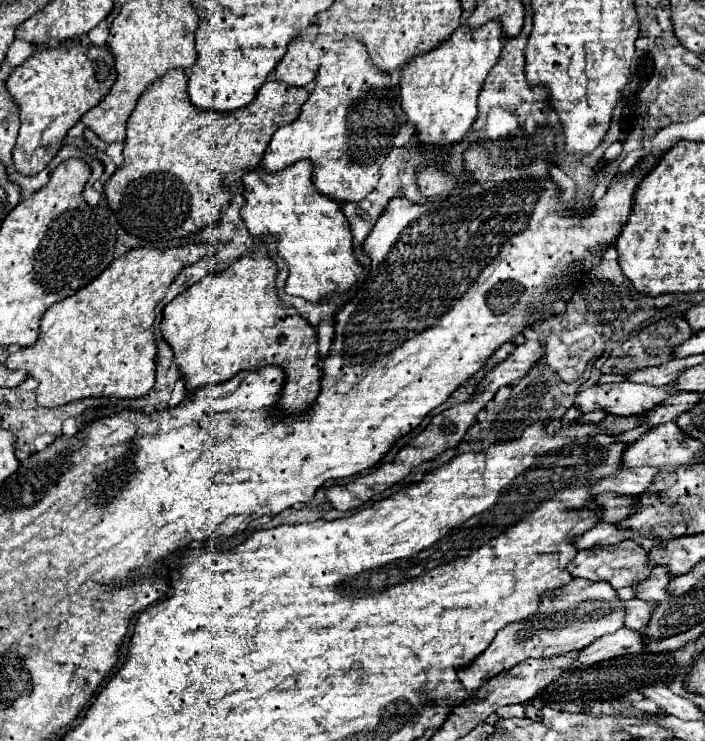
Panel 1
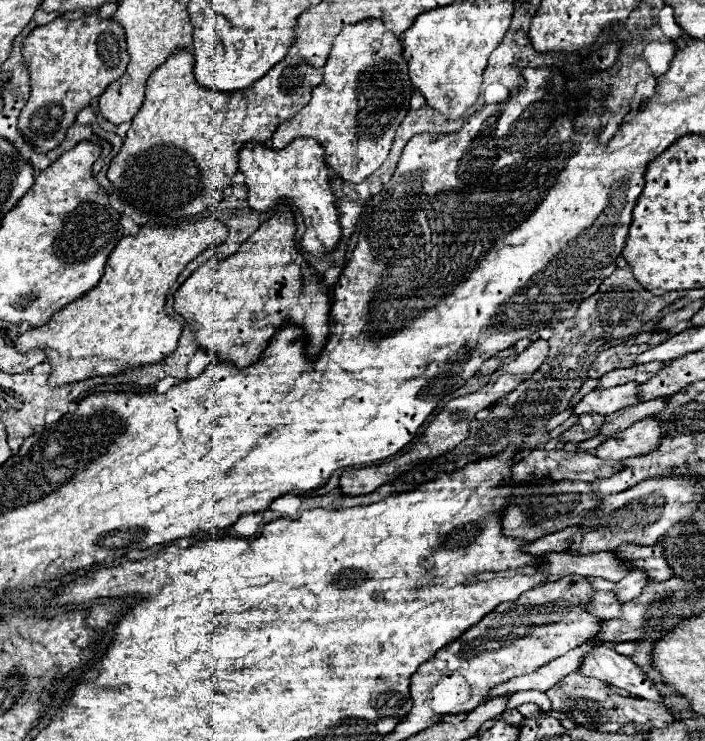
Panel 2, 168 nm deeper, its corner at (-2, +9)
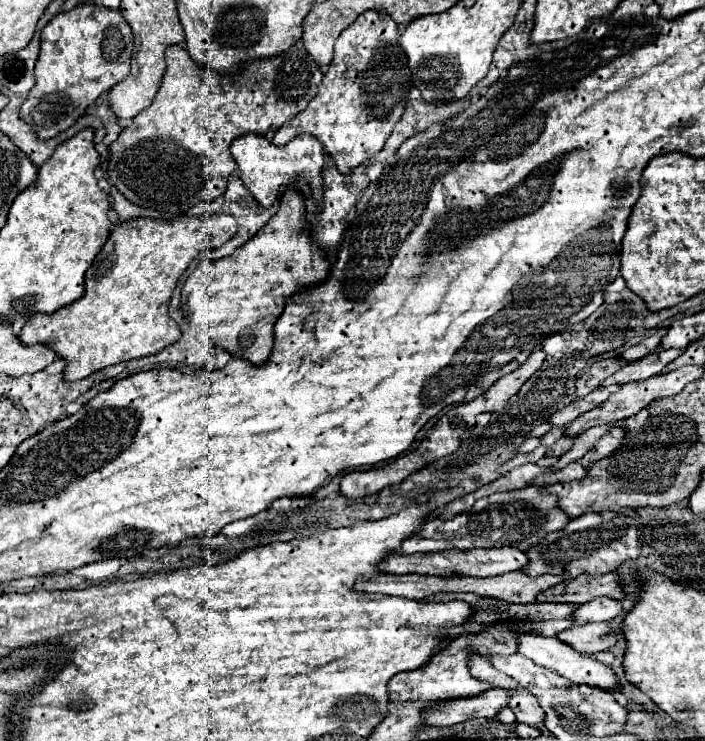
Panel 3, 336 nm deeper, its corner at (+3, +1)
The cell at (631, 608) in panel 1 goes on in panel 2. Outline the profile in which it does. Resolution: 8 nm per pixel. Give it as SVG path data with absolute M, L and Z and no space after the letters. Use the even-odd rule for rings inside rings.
M596 592L592 610L596 612L598 618L610 620L610 618L616 618L622 614L622 604L620 604L620 600L616 600L616 596L612 592Z

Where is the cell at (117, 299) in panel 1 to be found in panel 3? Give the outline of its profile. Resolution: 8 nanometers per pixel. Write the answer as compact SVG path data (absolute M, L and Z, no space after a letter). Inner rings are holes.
M231 214L183 216L171 222L135 218L115 224L111 230L101 254L85 274L85 294L79 302L53 314L33 314L19 334L23 344L43 342L65 358L69 364L63 378L69 382L119 362L155 354L177 342L181 330L169 318L169 300L177 280L199 252L231 240L237 234L237 220Z

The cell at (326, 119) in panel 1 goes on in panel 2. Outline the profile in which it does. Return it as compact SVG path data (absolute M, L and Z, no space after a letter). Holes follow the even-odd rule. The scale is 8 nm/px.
M370 18L356 24L350 24L340 30L340 34L334 38L332 52L324 66L324 80L312 90L312 100L290 120L284 120L274 136L272 136L272 148L280 150L286 148L296 138L314 138L324 148L326 166L342 180L346 182L366 182L386 160L388 150L392 146L392 140L396 136L396 128L404 120L410 104L410 96L414 92L414 86L408 78L406 60L402 56L402 44L398 36L388 34L384 22Z

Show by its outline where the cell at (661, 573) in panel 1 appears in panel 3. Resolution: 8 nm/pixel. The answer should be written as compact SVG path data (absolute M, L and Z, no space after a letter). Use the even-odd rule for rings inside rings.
M597 598L593 602L577 606L577 610L571 614L575 624L589 624L589 622L607 622L613 620L617 614L621 614L621 602L613 598Z

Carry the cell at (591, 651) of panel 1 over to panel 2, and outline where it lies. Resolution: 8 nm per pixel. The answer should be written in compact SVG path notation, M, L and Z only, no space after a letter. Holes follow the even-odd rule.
M588 640L584 642L582 646L550 660L548 664L540 666L538 670L534 670L532 674L526 674L526 676L518 676L518 678L512 678L508 682L504 682L502 686L494 688L490 692L490 696L498 696L498 694L514 694L518 690L548 690L552 688L554 684L560 682L560 678L572 674L572 672L578 672L578 668L582 666L584 662L584 656L588 652L592 652L594 648L598 648L602 642L600 640Z

